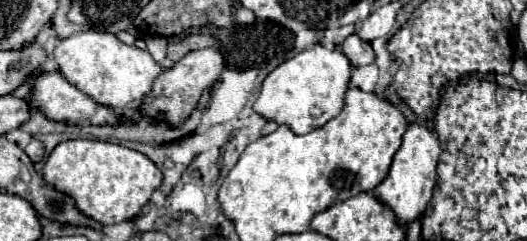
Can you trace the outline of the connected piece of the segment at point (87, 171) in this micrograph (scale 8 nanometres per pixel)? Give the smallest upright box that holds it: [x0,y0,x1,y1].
[41,139,163,225]

